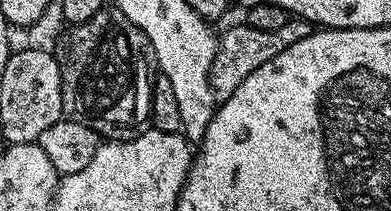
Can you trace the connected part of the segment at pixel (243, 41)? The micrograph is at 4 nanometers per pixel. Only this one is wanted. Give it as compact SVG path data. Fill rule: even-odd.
M297 16L291 17L290 22L284 24L284 28L276 28L276 32L260 32L260 28L252 28L245 24L234 26L223 34L221 31L218 38L218 51L210 69L210 87L215 99L219 103L227 102L232 92L236 92L236 88L240 88L240 84L244 84L244 80L248 80L248 76L252 76L252 72L260 68L260 64L268 64L272 56L280 56L284 48L292 48L296 40L307 38L311 32L311 23Z

